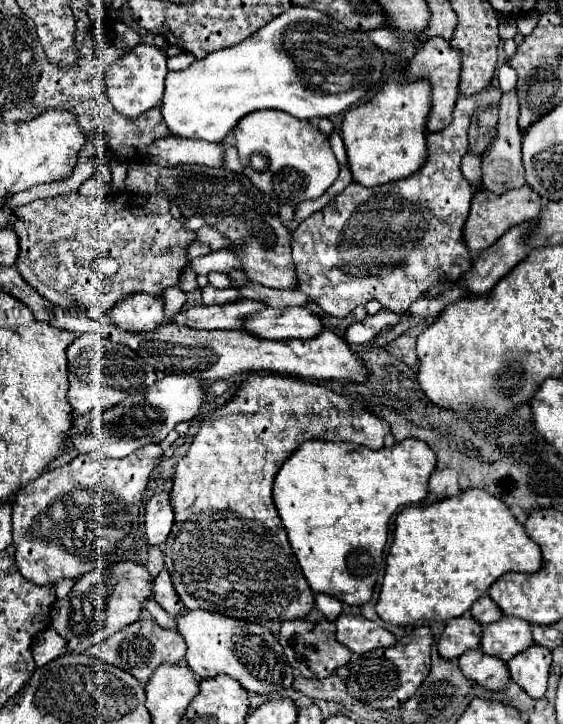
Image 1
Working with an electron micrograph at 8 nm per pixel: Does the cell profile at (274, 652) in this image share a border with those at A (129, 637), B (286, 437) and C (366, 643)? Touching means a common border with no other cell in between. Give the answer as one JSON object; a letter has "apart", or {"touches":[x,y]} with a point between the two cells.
{"A":{"touches":[184,642]},"B":{"touches":[233,616]},"C":"apart"}

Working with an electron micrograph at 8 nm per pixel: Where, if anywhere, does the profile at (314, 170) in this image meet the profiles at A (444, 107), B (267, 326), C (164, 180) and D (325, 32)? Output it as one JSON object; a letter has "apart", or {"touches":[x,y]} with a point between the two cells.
{"A":"apart","B":"apart","C":{"touches":[252,183]},"D":{"touches":[271,109]}}

